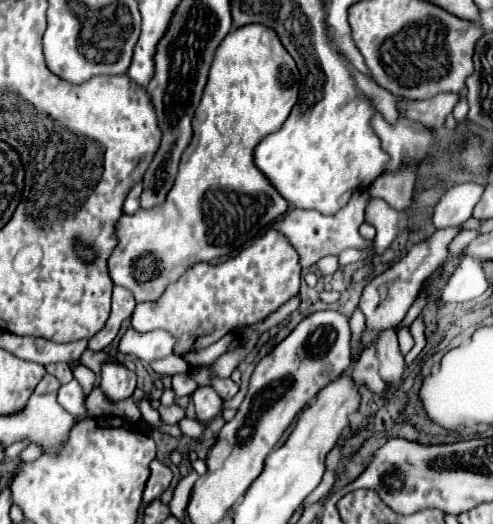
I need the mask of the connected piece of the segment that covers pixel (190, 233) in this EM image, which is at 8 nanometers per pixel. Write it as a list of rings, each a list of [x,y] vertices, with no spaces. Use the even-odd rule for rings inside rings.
[[[261,23],[243,25],[233,29],[215,53],[209,81],[205,85],[201,103],[193,117],[193,139],[183,151],[179,175],[161,207],[149,211],[137,211],[135,215],[123,215],[115,223],[117,245],[107,259],[113,285],[129,289],[137,303],[159,299],[171,281],[177,281],[185,269],[199,261],[213,261],[225,257],[231,251],[247,247],[255,237],[263,235],[277,217],[287,211],[287,201],[275,191],[275,187],[257,171],[253,163],[255,145],[269,133],[281,129],[289,117],[291,107],[297,101],[299,83],[293,57],[281,45],[277,33]]]

